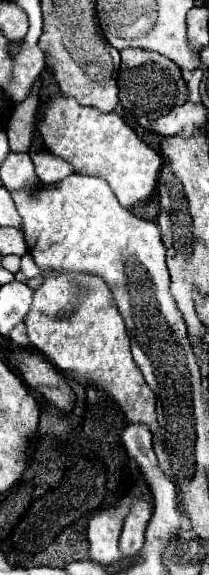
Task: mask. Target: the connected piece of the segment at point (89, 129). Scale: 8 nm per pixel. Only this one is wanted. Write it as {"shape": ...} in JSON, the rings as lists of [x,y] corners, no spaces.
{"shape":[[[63,94],[43,100],[39,112],[43,122],[39,122],[37,130],[47,150],[71,162],[73,172],[107,180],[119,204],[125,208],[151,196],[157,182],[157,172],[161,168],[161,158],[155,150],[141,142],[115,112],[103,114],[93,106],[81,106],[75,98]]]}

